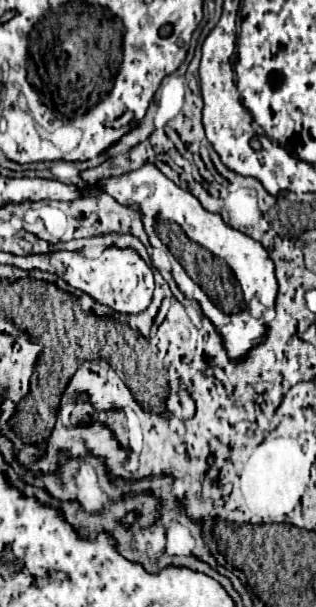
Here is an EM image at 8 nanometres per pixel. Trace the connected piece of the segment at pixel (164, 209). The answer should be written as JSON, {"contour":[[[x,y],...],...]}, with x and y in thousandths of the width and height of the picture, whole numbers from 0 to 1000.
{"contour":[[[465,267],[453,270],[446,277],[434,280],[415,280],[415,283],[396,283],[383,290],[364,290],[364,293],[326,293],[301,303],[307,313],[326,313],[339,316],[345,323],[358,323],[377,336],[389,339],[408,339],[421,346],[440,346],[446,349],[446,359],[453,359],[453,376],[472,389],[472,399],[484,409],[503,409],[516,415],[535,415],[528,405],[503,395],[503,389],[491,386],[491,376],[484,376],[484,366],[491,366],[491,356],[509,353],[516,359],[541,359],[554,362],[579,379],[585,386],[636,402],[642,409],[655,409],[668,418],[687,418],[699,422],[699,428],[718,432],[718,438],[737,445],[763,478],[769,478],[769,507],[763,507],[763,517],[712,517],[699,507],[687,507],[661,488],[636,478],[636,471],[623,471],[623,465],[611,465],[579,438],[541,422],[541,451],[566,471],[566,478],[592,488],[592,491],[611,491],[636,501],[636,511],[649,514],[649,521],[680,534],[687,547],[706,554],[706,563],[712,563],[712,573],[718,573],[718,583],[725,590],[737,593],[756,593],[756,590],[775,590],[782,580],[826,567],[839,560],[839,517],[858,514],[870,507],[870,488],[877,488],[877,461],[870,461],[870,438],[864,432],[851,428],[839,409],[807,399],[794,389],[756,382],[756,379],[737,379],[725,369],[706,366],[706,359],[693,353],[674,353],[674,349],[655,349],[636,333],[592,313],[554,306],[522,287],[509,287],[497,280],[491,270]]]}

